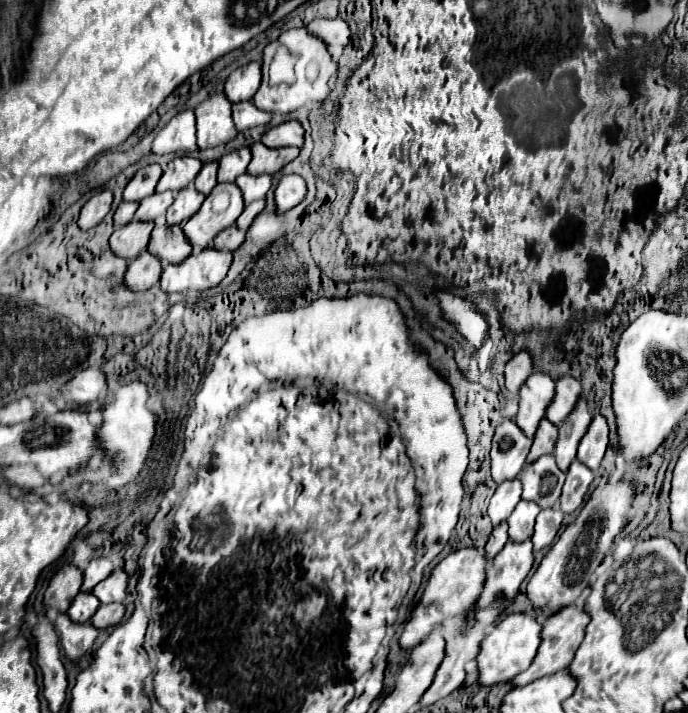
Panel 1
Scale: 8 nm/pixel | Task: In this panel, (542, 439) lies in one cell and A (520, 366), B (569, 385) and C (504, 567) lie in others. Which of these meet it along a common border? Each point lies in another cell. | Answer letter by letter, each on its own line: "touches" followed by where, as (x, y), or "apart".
A: apart
B: touches (551, 422)
C: apart

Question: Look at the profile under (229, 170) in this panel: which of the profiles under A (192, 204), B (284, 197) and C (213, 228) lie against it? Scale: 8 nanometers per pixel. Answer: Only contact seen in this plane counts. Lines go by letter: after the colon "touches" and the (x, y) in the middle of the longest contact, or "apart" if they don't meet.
A: apart
B: apart
C: touches (226, 182)

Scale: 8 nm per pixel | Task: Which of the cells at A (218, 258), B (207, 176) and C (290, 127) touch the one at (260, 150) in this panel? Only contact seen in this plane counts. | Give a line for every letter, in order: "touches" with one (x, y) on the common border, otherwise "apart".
A: apart
B: apart
C: touches (278, 148)

